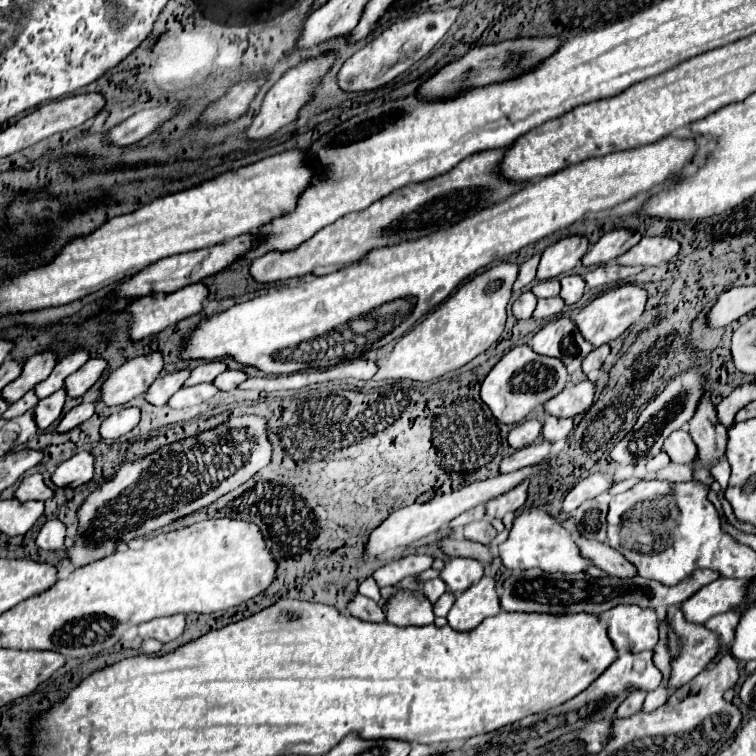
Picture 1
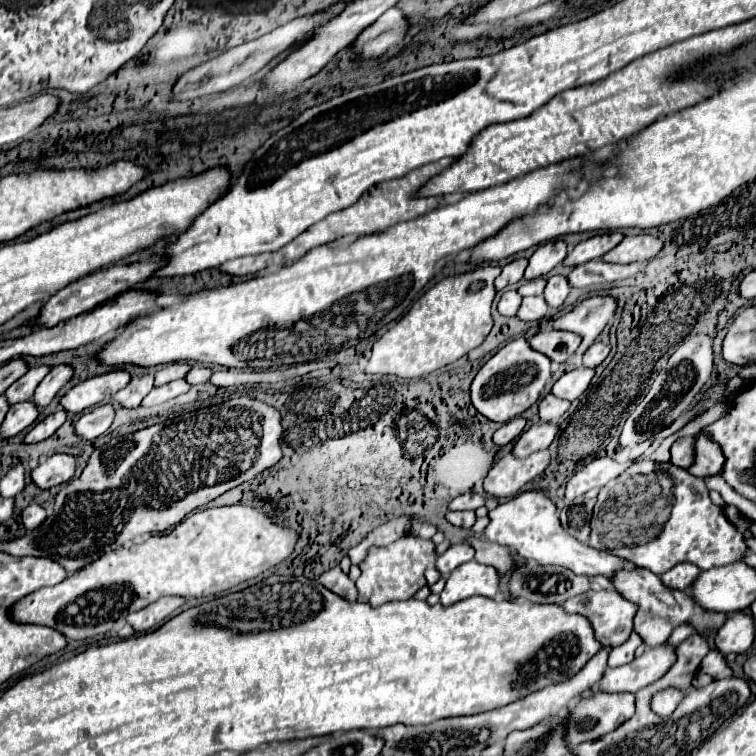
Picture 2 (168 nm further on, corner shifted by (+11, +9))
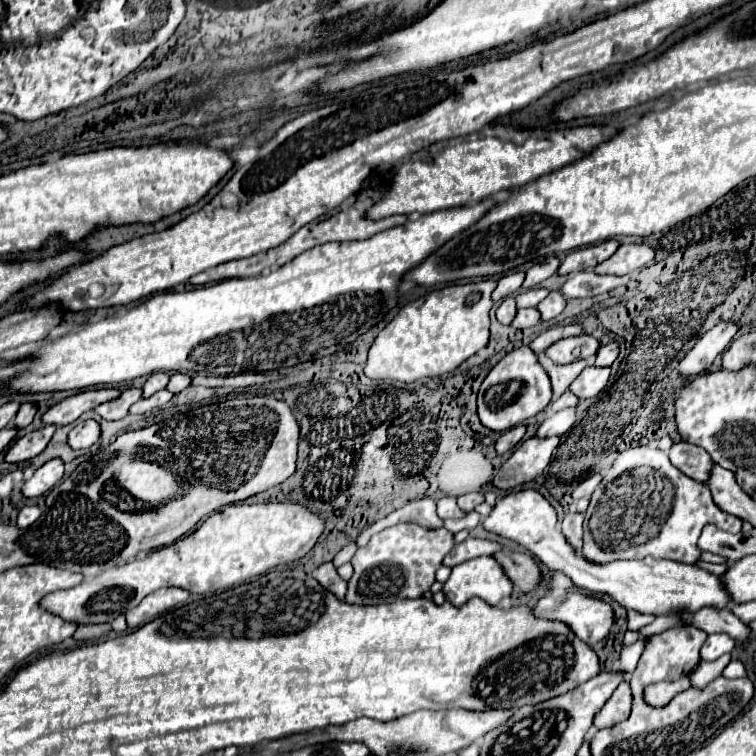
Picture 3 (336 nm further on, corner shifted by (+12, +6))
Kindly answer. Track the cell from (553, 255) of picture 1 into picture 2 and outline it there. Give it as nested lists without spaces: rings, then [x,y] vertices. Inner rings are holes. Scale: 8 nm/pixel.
[[[561,239],[549,241],[545,245],[539,245],[537,251],[529,259],[529,267],[525,271],[525,279],[537,279],[547,275],[555,265],[559,265],[567,257],[567,245]]]

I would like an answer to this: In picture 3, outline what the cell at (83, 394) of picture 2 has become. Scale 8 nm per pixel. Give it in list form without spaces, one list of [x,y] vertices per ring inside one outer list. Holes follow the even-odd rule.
[[[92,388],[92,390],[84,390],[78,392],[74,396],[64,398],[62,402],[58,402],[56,406],[52,406],[44,416],[42,422],[44,424],[70,424],[74,422],[78,416],[82,416],[84,412],[96,408],[102,402],[114,400],[120,396],[120,388]]]

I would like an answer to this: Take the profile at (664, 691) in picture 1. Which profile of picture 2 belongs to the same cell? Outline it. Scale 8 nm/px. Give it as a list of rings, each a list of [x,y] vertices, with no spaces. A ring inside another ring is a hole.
[[[633,693],[593,695],[593,699],[581,699],[567,719],[567,743],[579,745],[583,741],[595,741],[625,723],[633,711]]]

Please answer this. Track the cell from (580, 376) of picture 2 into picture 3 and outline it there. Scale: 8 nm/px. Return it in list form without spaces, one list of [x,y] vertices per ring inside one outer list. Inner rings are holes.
[[[588,366],[580,372],[580,376],[570,384],[570,392],[576,394],[580,400],[584,398],[592,398],[596,396],[608,382],[610,376],[610,368],[596,368],[596,366]]]

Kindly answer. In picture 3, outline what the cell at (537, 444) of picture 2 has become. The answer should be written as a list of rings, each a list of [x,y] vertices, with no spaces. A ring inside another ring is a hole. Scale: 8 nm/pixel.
[[[566,408],[562,412],[552,414],[548,420],[542,422],[542,426],[538,428],[536,436],[538,438],[550,438],[550,436],[562,436],[566,434],[576,422],[576,410],[574,408]]]

